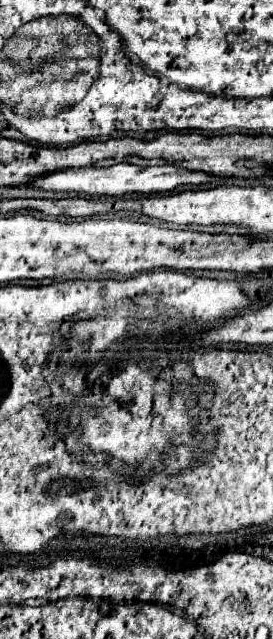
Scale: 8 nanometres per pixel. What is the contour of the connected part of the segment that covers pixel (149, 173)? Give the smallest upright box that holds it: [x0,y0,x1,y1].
[27,163,219,195]

